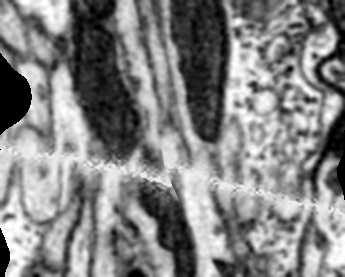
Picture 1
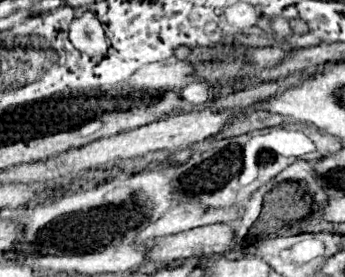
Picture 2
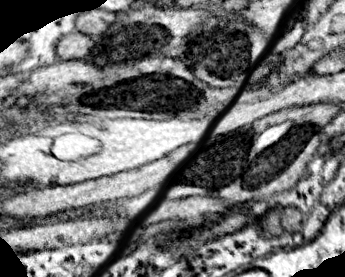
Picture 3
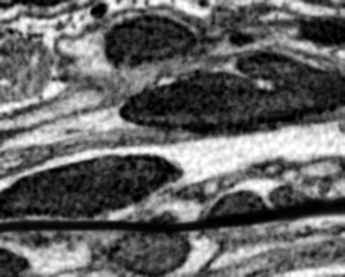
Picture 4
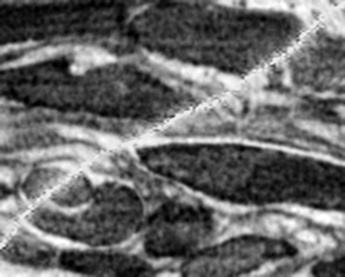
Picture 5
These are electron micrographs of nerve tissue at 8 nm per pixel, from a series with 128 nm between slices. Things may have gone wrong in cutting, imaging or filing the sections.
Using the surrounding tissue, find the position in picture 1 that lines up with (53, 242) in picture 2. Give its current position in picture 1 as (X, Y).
(76, 21)

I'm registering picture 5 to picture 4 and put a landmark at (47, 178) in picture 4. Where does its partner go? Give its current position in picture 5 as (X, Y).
(290, 164)

